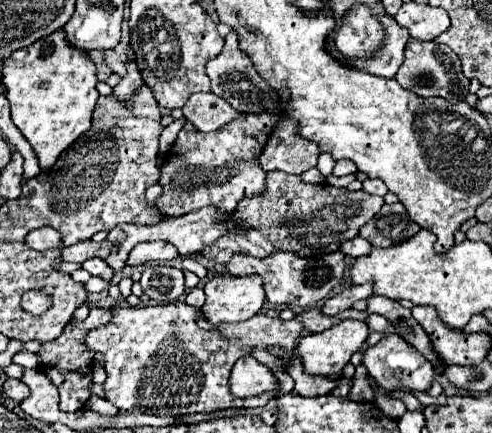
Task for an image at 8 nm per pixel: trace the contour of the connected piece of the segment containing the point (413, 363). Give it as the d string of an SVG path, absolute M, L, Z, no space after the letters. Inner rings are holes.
M387 335L377 345L369 347L363 355L363 365L367 367L369 377L385 391L393 389L415 389L415 391L427 391L431 387L435 369L433 365L417 353L413 347L409 347L399 335Z

